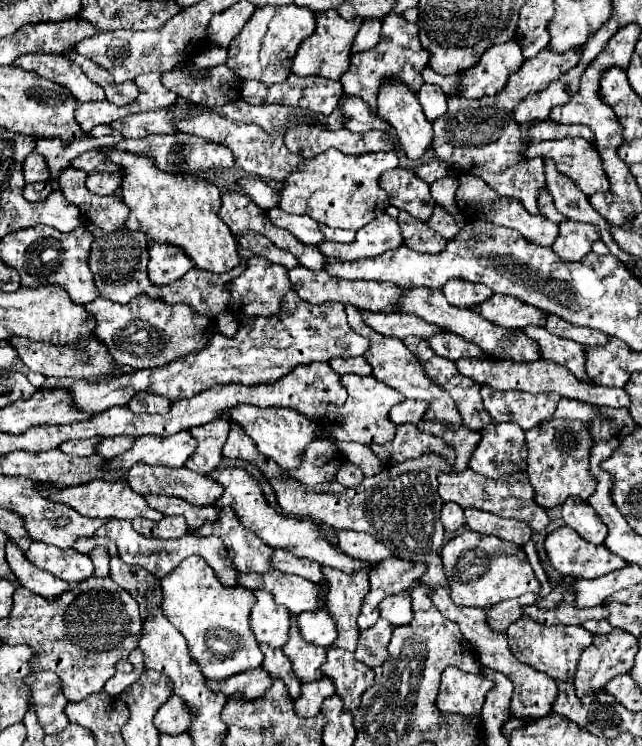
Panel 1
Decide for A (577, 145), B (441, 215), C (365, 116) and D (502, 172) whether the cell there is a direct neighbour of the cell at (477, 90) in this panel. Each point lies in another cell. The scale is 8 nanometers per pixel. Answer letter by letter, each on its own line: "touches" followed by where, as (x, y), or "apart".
A: apart
B: apart
C: apart
D: touches (488, 95)

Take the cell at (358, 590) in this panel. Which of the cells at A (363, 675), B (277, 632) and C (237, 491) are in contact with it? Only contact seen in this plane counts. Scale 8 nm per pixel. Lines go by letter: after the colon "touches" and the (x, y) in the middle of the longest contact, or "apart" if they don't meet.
A: touches (342, 648)
B: apart
C: touches (344, 572)

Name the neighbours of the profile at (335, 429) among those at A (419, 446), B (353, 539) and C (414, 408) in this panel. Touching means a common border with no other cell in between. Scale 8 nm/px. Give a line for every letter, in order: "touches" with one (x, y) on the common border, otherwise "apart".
A: touches (385, 442)
B: apart
C: touches (391, 409)

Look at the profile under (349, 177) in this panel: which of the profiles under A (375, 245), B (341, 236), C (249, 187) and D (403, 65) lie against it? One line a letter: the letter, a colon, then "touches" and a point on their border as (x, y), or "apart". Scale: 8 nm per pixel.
A: touches (369, 222)
B: touches (338, 228)
C: touches (280, 199)
D: apart

